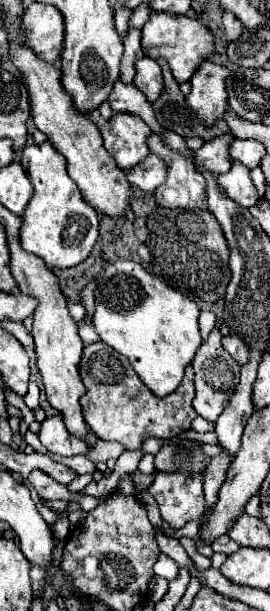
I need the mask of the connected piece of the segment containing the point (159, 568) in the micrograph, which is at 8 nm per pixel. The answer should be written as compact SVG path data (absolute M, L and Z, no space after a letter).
M160 555L158 561L154 564L154 574L168 581L175 579L178 576L178 572L178 565L168 555Z

